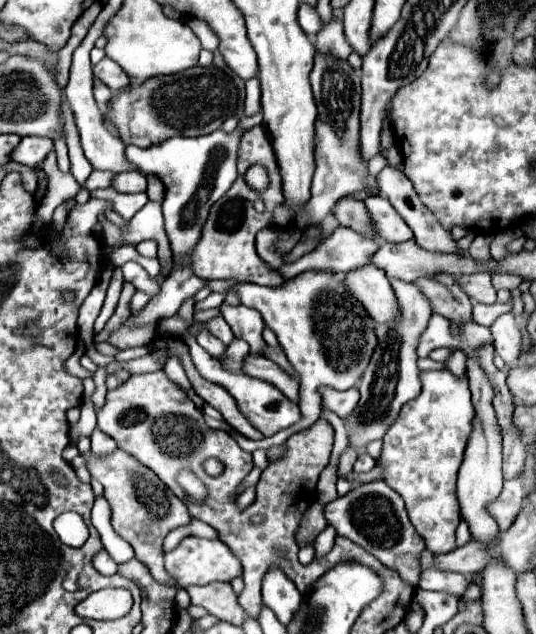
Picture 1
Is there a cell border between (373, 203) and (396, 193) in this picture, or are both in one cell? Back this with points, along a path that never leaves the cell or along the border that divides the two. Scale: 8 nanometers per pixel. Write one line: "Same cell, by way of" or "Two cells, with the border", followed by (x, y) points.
Two cells, with the border (379, 193), (390, 201), (394, 209), (398, 211), (401, 218), (406, 222), (406, 225), (410, 226), (414, 234), (414, 240)

